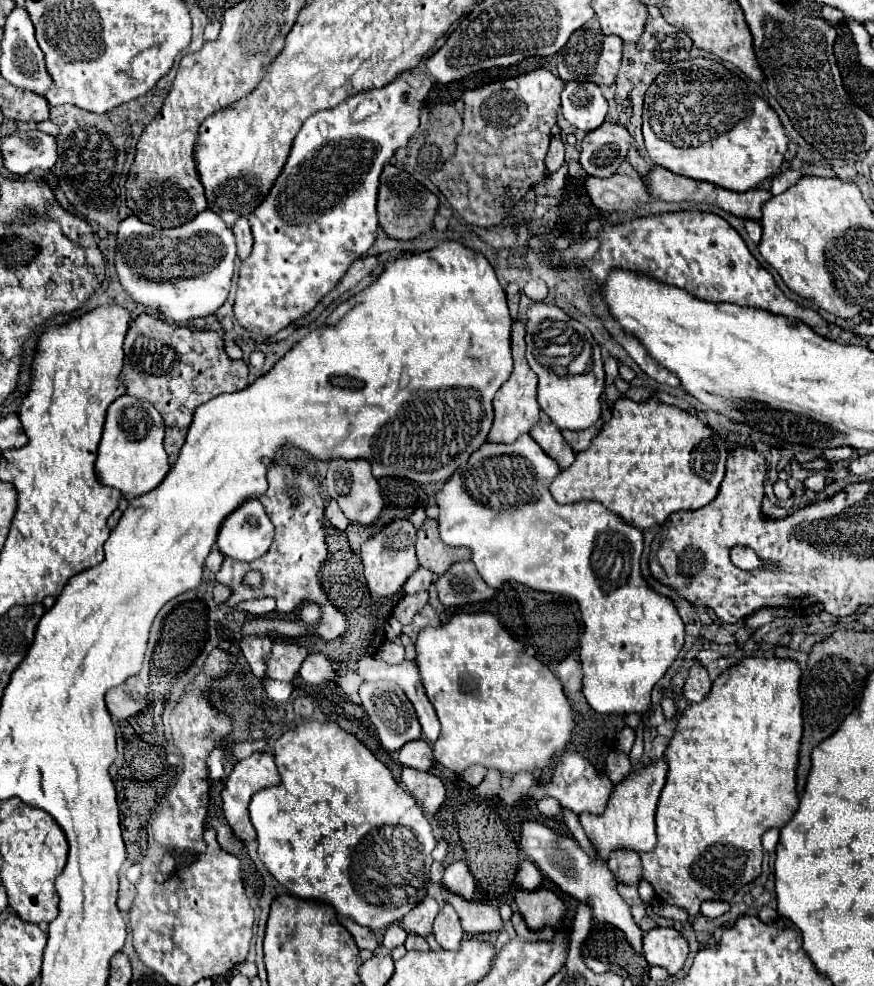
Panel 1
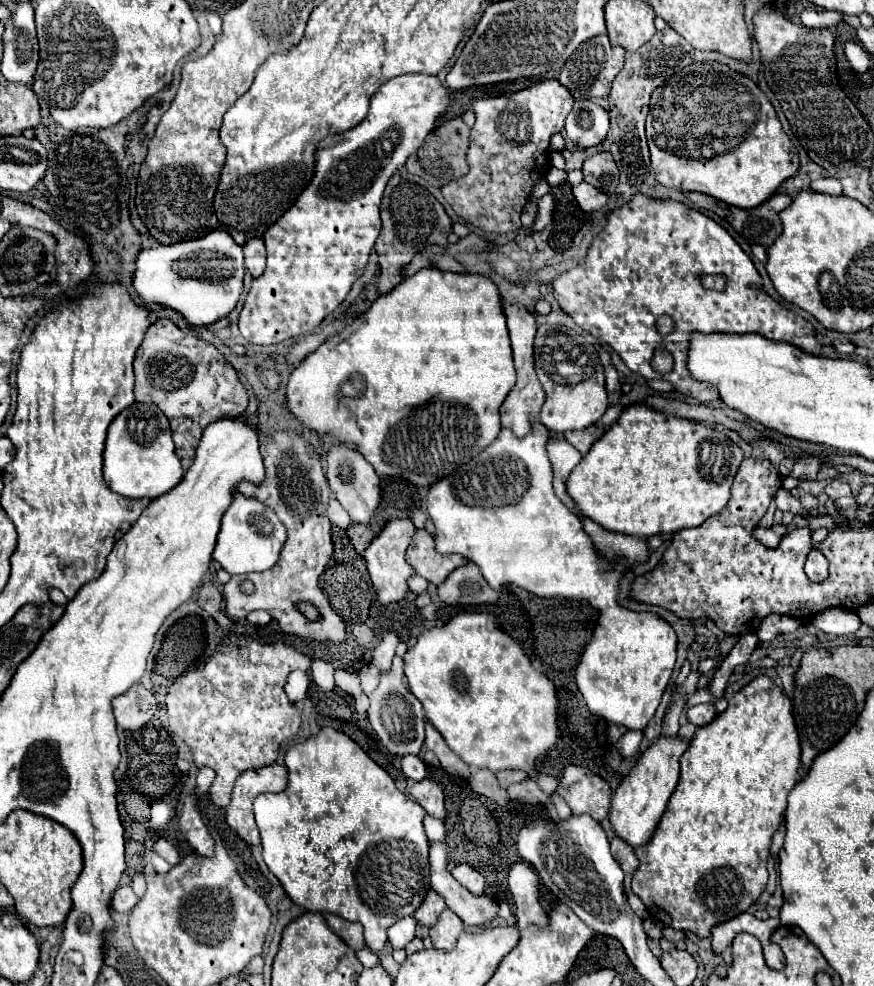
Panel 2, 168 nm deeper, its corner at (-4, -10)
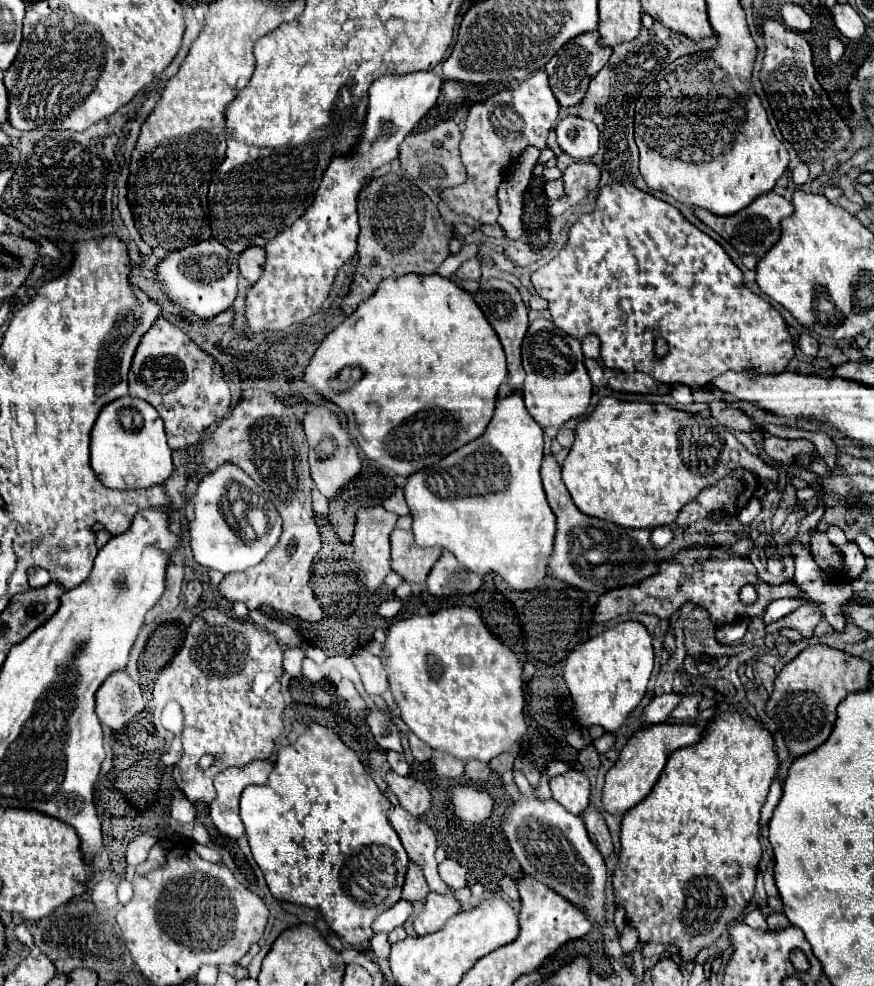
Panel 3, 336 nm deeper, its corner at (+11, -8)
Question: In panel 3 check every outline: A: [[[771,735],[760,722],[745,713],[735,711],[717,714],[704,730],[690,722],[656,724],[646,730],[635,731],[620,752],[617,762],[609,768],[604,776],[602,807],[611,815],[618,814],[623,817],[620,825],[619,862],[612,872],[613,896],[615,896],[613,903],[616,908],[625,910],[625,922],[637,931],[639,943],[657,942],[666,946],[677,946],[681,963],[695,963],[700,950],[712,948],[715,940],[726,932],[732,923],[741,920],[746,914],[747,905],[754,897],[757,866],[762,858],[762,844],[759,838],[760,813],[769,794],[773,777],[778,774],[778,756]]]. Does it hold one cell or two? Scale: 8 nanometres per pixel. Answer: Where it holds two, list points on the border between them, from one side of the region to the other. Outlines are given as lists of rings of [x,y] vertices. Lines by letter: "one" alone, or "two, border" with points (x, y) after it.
A: two, border (704, 730), (697, 741), (675, 749), (668, 756), (649, 793), (622, 815)

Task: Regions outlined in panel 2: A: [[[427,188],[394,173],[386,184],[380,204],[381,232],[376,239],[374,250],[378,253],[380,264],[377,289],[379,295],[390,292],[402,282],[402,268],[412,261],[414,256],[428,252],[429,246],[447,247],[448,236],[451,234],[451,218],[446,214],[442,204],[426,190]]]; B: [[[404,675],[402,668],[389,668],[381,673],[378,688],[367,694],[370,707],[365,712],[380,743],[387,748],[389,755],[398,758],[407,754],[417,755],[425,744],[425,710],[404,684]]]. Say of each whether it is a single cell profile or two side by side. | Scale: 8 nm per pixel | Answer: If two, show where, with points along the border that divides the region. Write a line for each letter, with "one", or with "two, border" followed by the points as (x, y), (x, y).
A: one
B: one

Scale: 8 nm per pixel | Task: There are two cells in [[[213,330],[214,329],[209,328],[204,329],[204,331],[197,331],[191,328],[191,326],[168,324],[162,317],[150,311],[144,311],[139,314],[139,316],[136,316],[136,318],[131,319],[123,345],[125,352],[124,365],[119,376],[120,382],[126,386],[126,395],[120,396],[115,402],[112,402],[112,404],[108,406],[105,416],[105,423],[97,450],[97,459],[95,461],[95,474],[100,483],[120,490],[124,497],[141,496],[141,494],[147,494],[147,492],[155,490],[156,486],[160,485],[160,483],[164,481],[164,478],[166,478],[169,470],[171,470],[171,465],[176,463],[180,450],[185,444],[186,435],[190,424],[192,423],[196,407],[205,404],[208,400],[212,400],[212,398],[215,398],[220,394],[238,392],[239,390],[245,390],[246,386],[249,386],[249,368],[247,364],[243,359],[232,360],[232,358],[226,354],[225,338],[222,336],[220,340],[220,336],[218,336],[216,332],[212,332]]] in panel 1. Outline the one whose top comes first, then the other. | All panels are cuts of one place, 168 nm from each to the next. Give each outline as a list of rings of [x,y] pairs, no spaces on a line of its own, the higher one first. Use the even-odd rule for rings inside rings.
[[[144,311],[131,319],[125,336],[123,349],[125,352],[124,365],[119,376],[120,382],[126,386],[126,393],[130,396],[151,402],[162,415],[165,425],[163,445],[169,456],[169,464],[176,463],[176,459],[185,444],[188,429],[193,420],[197,406],[205,404],[216,396],[225,393],[245,390],[248,384],[249,368],[243,359],[232,360],[225,350],[225,338],[212,332],[214,329],[197,331],[191,326],[168,324],[154,312]]]
[[[120,396],[108,406],[97,450],[95,474],[100,483],[116,488],[124,497],[141,496],[160,485],[169,470],[169,456],[163,445],[165,425],[151,402],[135,396]]]

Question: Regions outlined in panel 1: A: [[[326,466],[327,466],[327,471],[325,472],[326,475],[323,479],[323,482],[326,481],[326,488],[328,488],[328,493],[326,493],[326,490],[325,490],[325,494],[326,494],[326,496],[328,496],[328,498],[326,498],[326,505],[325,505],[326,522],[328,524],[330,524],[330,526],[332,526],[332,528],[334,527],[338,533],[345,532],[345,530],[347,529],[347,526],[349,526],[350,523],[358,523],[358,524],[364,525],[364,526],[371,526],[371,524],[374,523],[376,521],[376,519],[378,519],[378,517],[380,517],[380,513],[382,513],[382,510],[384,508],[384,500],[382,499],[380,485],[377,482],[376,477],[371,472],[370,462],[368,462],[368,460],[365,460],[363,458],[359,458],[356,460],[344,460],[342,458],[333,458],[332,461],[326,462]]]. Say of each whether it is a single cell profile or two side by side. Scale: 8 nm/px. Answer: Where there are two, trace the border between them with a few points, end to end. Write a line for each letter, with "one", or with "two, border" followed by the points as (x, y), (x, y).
A: two, border (328, 497), (330, 496), (335, 501), (351, 522)

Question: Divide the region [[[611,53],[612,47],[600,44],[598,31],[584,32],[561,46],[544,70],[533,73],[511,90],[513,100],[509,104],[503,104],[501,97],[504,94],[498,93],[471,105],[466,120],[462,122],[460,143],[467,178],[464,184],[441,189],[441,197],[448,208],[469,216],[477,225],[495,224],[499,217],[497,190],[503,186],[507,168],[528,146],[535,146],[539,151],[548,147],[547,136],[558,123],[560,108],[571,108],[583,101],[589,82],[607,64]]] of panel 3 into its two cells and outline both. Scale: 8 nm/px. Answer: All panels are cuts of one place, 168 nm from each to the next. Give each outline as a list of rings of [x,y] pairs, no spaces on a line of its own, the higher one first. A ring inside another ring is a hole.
[[[598,31],[579,34],[557,50],[544,66],[544,71],[548,74],[549,85],[560,108],[571,108],[583,101],[589,82],[607,64],[611,53],[612,47],[600,44]]]
[[[546,71],[533,73],[528,80],[511,90],[510,95],[512,94],[513,100],[509,104],[503,104],[501,97],[504,94],[498,93],[469,107],[466,120],[462,122],[460,143],[460,156],[467,178],[464,184],[441,189],[441,197],[448,208],[469,216],[477,225],[497,222],[497,190],[503,186],[507,168],[528,146],[535,146],[539,151],[547,148],[547,136],[558,123],[560,107],[554,98]]]

